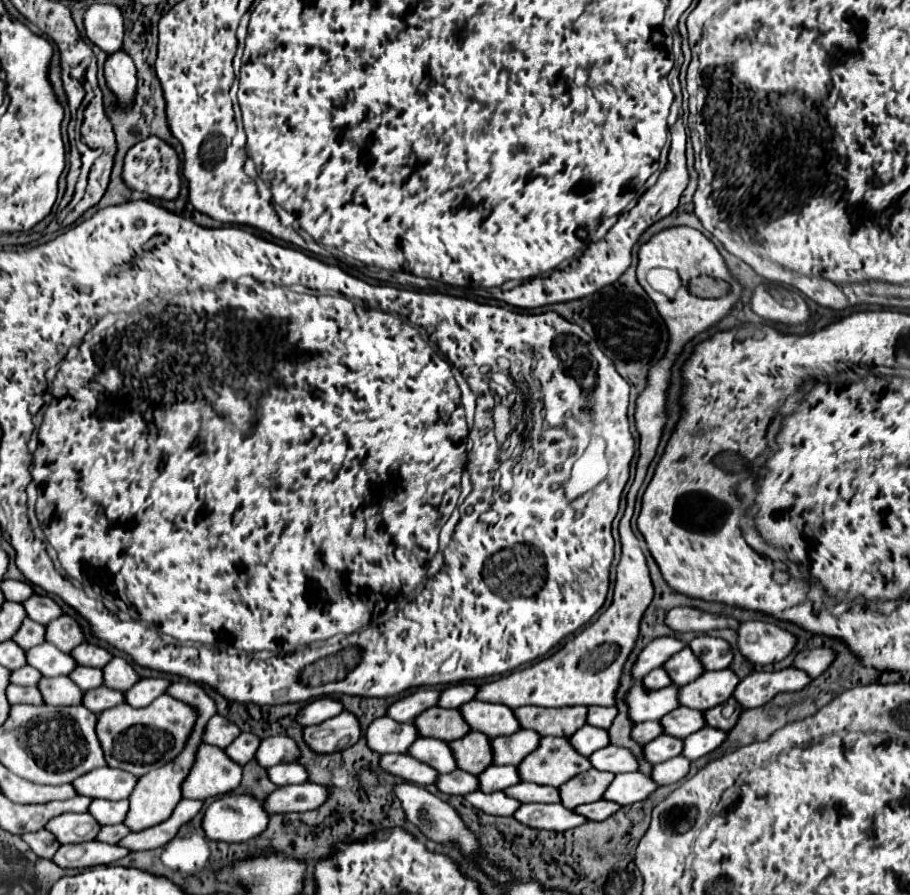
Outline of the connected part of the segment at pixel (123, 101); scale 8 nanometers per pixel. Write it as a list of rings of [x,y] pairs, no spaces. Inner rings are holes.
[[[125,51],[113,53],[105,61],[105,81],[111,93],[117,97],[119,109],[131,109],[131,101],[135,99],[137,75],[131,57]]]

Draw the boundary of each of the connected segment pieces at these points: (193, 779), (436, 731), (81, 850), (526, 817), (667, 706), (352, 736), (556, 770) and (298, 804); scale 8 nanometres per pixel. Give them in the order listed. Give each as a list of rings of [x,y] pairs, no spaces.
[[[203,743],[197,761],[183,783],[185,799],[209,799],[235,791],[241,783],[243,767],[227,757],[225,749]]]
[[[431,707],[415,719],[415,727],[421,737],[437,737],[443,741],[455,741],[465,737],[471,727],[463,721],[459,709]]]
[[[87,841],[83,845],[61,845],[61,849],[55,853],[53,861],[61,867],[95,867],[95,865],[107,865],[113,863],[125,855],[129,855],[129,849],[123,849],[121,845],[107,845],[103,841]]]
[[[561,803],[521,805],[513,817],[517,821],[521,821],[523,825],[529,825],[535,829],[549,829],[549,831],[567,831],[567,829],[573,829],[577,825],[587,823],[587,817],[567,809]]]
[[[635,685],[627,695],[629,717],[635,723],[641,721],[659,721],[665,713],[671,713],[679,707],[679,685],[669,685],[659,691],[643,689],[643,685]]]
[[[343,711],[337,717],[331,717],[319,725],[303,729],[307,745],[317,753],[343,751],[355,745],[361,735],[363,731],[359,729],[359,719],[349,711]]]
[[[541,737],[539,747],[519,763],[519,777],[559,787],[587,769],[591,769],[589,757],[577,753],[567,737]]]
[[[311,781],[303,785],[287,785],[275,789],[265,801],[265,809],[273,813],[289,813],[289,811],[311,811],[323,805],[331,795],[331,789],[325,785],[315,785]]]

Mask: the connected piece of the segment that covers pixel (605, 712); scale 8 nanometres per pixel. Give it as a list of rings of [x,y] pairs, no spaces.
[[[589,707],[589,715],[587,715],[587,723],[593,727],[601,727],[601,729],[609,729],[613,719],[617,717],[617,709],[615,707]]]

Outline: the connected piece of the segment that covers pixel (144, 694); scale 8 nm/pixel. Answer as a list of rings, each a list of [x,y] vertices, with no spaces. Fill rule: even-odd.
[[[143,679],[125,693],[125,699],[133,707],[147,707],[147,705],[151,705],[151,701],[155,701],[159,695],[163,695],[169,685],[171,685],[171,681],[167,681],[167,679]]]

